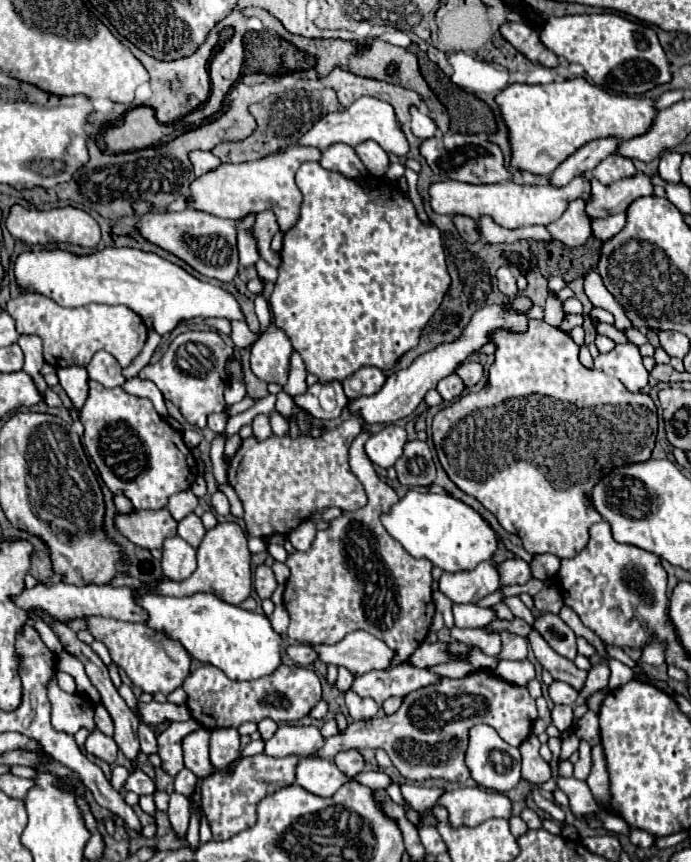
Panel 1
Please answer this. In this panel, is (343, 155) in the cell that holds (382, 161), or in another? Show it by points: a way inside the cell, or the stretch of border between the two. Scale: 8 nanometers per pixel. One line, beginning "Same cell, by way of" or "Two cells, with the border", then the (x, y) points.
Two cells, with the border (354, 147), (357, 156), (364, 163), (364, 166), (366, 166), (367, 171), (371, 173), (371, 175), (373, 175), (374, 178)

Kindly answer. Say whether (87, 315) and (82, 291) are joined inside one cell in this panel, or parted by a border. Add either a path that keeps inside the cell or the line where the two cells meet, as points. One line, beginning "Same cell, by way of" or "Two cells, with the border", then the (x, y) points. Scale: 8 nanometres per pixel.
Two cells, with the border (22, 292), (43, 294), (57, 302), (60, 306), (68, 308), (79, 308), (93, 303), (124, 305), (130, 308), (131, 311), (139, 314), (143, 319)

